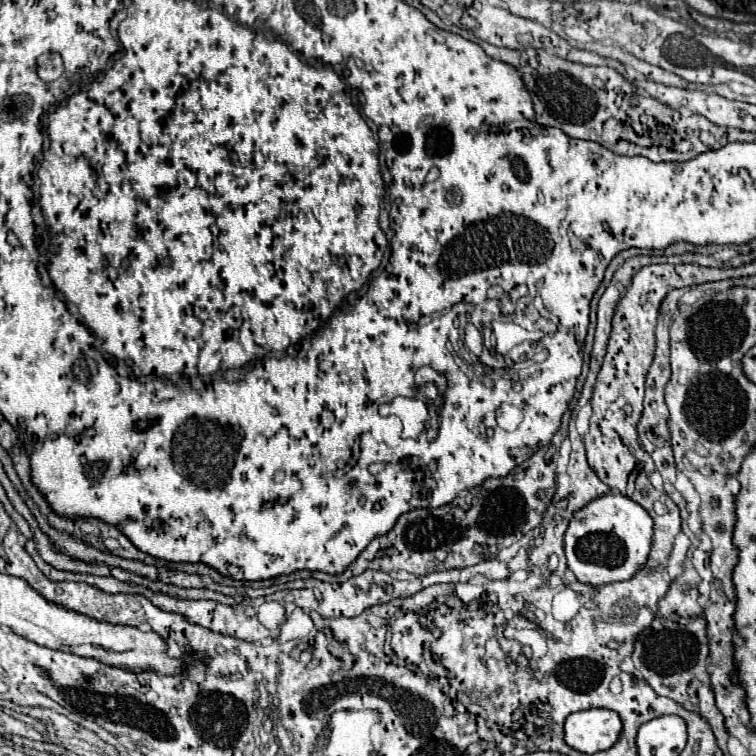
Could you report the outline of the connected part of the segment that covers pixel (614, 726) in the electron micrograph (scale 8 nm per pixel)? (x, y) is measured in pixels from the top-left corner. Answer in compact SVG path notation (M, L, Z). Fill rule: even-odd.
M593 708L573 712L565 718L563 740L567 746L579 752L595 754L599 750L611 748L611 744L615 744L619 738L619 732L619 716L613 710Z

